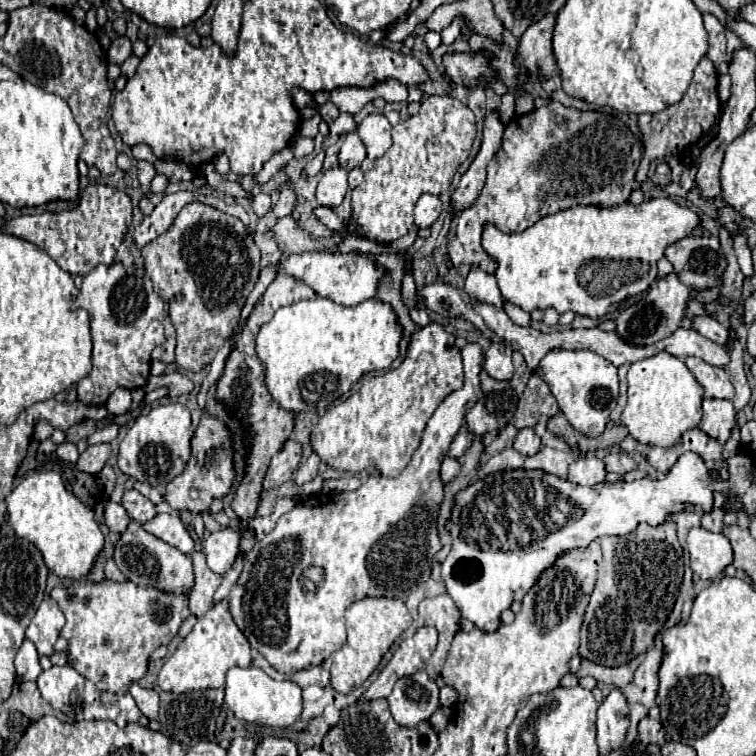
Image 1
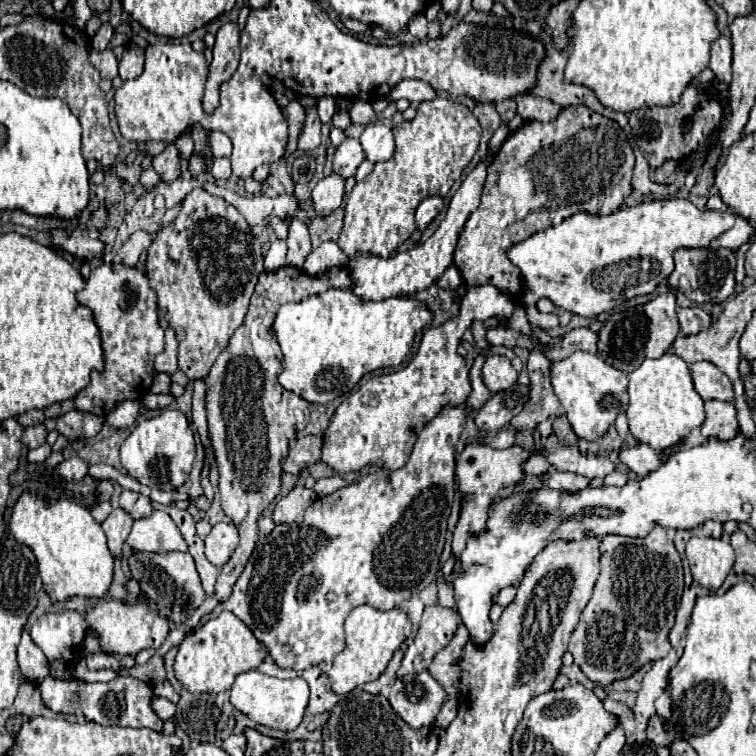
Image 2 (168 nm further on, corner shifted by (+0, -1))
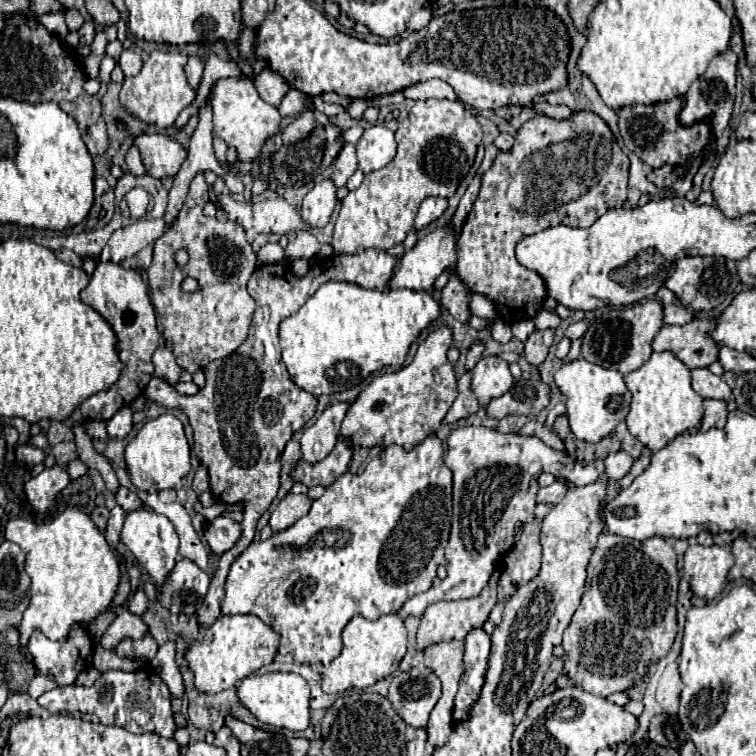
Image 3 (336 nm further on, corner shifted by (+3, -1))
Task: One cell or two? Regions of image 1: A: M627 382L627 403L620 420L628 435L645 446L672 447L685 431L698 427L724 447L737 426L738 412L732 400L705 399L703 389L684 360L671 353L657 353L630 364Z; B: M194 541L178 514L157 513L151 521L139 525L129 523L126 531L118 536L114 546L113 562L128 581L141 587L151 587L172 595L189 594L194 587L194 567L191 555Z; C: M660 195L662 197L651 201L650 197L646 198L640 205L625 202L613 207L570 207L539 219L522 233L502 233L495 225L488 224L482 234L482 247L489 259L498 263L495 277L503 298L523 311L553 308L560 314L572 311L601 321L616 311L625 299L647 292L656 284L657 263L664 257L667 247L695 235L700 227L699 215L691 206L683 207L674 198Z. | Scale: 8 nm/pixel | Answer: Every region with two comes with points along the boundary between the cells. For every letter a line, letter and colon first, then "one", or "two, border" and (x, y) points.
A: two, border (704, 398), (701, 401), (702, 415), (698, 426)
B: two, border (142, 525), (148, 532), (187, 555)
C: one

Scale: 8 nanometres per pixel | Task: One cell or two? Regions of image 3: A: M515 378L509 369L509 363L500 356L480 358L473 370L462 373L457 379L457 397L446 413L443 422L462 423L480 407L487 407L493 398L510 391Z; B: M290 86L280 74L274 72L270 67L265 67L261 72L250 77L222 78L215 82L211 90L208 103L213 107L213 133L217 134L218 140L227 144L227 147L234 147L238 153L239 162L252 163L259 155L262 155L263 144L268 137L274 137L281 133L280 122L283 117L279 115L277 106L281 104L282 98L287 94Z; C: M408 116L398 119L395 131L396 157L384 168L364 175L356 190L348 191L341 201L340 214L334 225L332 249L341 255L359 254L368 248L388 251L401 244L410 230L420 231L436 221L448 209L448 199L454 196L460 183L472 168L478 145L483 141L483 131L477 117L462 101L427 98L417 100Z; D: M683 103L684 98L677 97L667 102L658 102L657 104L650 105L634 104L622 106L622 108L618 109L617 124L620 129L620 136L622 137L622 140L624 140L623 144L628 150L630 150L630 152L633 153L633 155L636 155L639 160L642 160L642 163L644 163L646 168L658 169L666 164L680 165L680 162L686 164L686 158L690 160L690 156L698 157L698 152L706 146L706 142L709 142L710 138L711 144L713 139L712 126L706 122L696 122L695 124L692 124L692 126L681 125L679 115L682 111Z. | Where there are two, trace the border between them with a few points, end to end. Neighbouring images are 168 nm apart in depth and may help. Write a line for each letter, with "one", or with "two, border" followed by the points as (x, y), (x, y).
A: two, border (471, 371), (470, 387), (480, 406)
B: two, border (251, 78), (257, 94), (267, 103), (276, 107)
C: two, border (447, 199), (441, 196), (426, 197), (417, 207), (413, 223), (415, 227)
D: one

